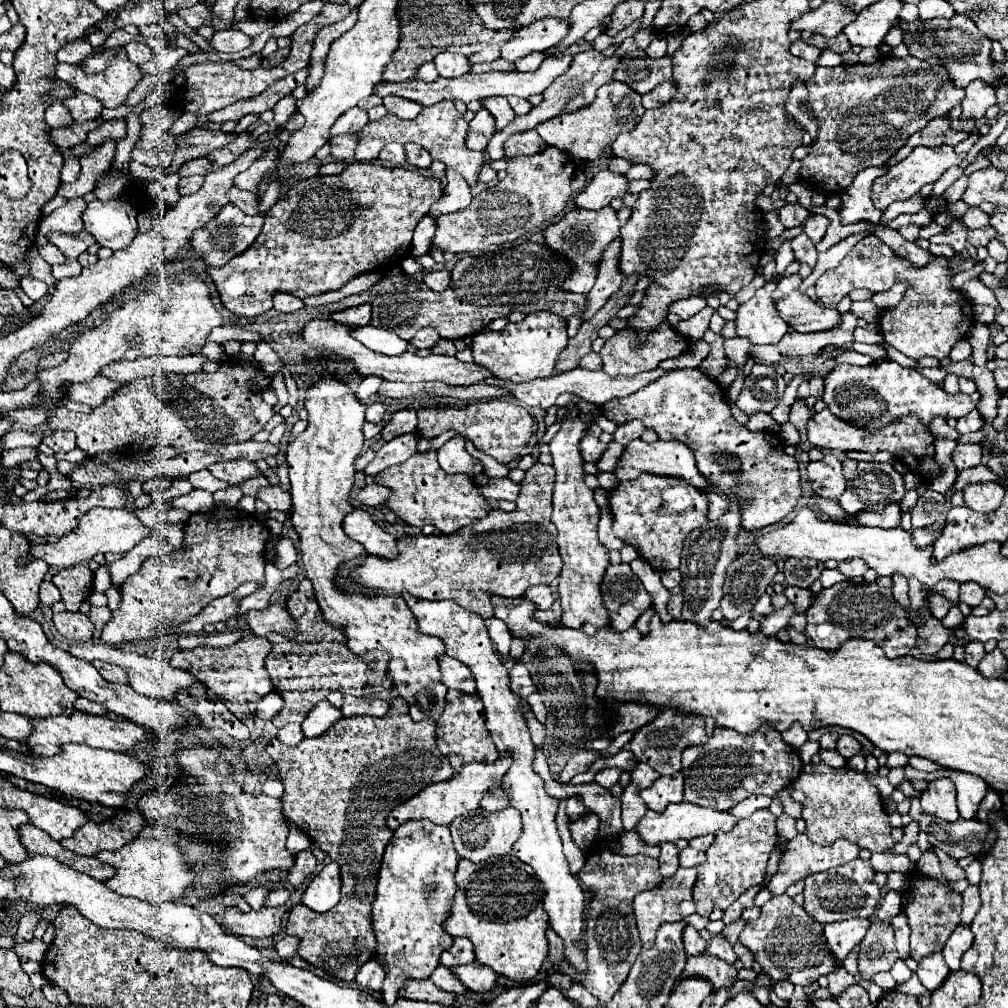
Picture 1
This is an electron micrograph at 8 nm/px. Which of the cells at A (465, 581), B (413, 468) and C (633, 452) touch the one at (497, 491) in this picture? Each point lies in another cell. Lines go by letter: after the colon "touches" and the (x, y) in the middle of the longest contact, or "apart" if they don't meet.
A: touches (518, 492)
B: touches (482, 494)
C: apart

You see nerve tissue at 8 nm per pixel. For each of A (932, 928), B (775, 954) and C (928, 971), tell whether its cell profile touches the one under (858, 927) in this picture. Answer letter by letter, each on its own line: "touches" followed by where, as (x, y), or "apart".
A: apart
B: touches (827, 947)
C: apart

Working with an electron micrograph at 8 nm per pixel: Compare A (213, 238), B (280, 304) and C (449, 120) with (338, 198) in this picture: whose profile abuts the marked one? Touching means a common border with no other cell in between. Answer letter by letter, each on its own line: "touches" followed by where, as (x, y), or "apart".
A: touches (243, 251)
B: touches (285, 292)
C: touches (363, 161)

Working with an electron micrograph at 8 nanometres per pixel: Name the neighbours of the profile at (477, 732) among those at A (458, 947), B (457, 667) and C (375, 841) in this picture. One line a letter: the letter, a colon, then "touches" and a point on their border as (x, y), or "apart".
A: apart
B: touches (462, 691)
C: touches (440, 750)

